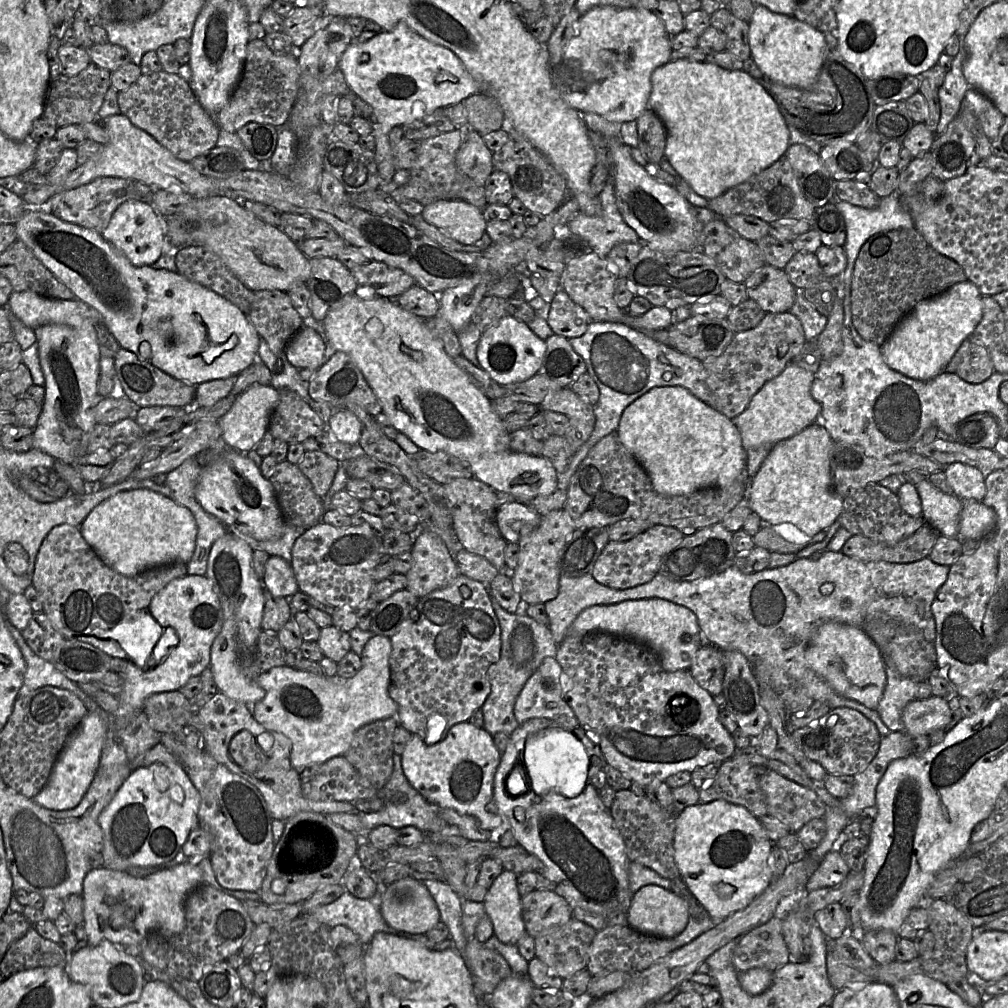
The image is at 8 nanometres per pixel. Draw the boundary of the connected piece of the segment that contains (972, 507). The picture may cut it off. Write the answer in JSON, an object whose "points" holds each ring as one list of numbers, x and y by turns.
{"points":[[962,501,963,507,957,538,961,541,979,541,994,530,997,522,996,513,992,508,984,505,982,501]]}

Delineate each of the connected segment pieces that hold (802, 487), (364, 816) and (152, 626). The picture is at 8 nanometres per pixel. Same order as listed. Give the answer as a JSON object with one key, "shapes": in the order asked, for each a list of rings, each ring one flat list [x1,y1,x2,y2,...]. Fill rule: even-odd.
{"shapes":[[[813,423,793,437,773,445,756,475,749,480,746,489,746,498,752,512,758,514,767,525,791,523,810,537,826,530,838,519,844,500,833,490,830,464,833,444,829,432,822,425]],[[393,755,394,767,392,775,385,785,379,790,377,797,384,801,384,807,377,812,358,813,365,830,373,830,376,827,387,825,396,829,413,826,426,833,440,832,446,825,444,819,439,817,440,808,427,802,423,796,416,791,407,780,403,768,401,755]],[[63,524,52,528,44,538,36,556,31,585,39,594,42,612,64,639,90,644,112,658,124,659,141,669,147,669,164,631,149,612,151,600,173,579,186,575,187,564,184,563,154,567,133,577,121,575,98,557,83,538,79,527]]]}

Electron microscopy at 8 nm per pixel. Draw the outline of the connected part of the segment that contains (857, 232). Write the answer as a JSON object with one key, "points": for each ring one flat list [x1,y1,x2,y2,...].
{"points":[[897,189,891,195,881,198,878,206,873,209,858,207,844,201,836,204,837,209,844,217,846,225,846,241,843,248,847,259,845,269,839,275,833,277,831,281,837,291,838,298,844,300,844,295,850,295,855,260,860,248,871,236,882,231,914,228,914,220,911,213,903,205,903,199]]}

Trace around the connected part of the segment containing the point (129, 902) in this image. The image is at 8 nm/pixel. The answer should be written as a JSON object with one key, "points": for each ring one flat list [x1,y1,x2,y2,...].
{"points":[[189,862,178,864,146,877,134,877,126,871,105,868,90,870,83,880,82,897,84,901,84,921,88,946,96,946,102,941,113,944,142,944,150,933,157,933,165,938,178,935,185,927,185,901,196,887,203,884,199,865]]}

